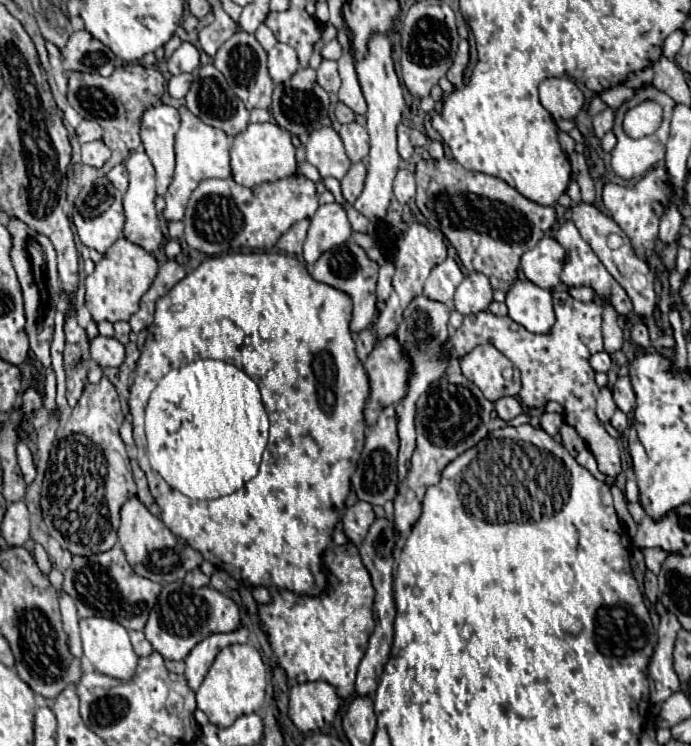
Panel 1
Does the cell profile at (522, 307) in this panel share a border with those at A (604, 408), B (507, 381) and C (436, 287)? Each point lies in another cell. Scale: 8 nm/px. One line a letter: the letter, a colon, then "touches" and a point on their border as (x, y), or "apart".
A: apart
B: apart
C: apart

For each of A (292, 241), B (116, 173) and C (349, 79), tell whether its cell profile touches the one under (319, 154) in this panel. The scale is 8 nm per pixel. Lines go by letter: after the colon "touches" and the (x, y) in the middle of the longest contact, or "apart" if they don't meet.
A: apart
B: apart
C: apart

